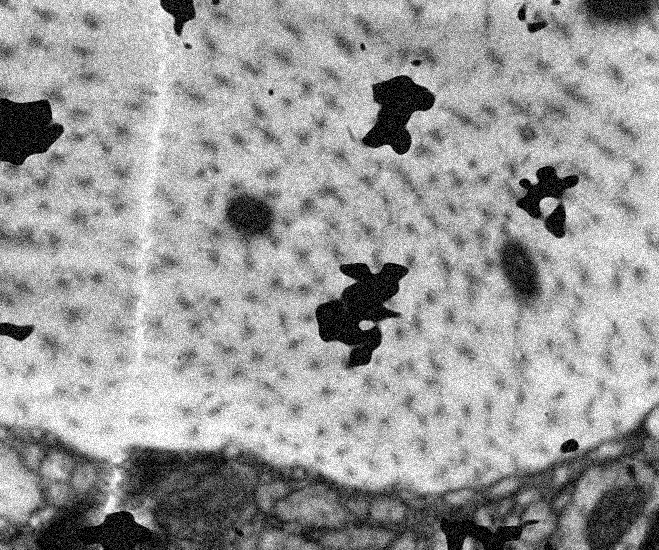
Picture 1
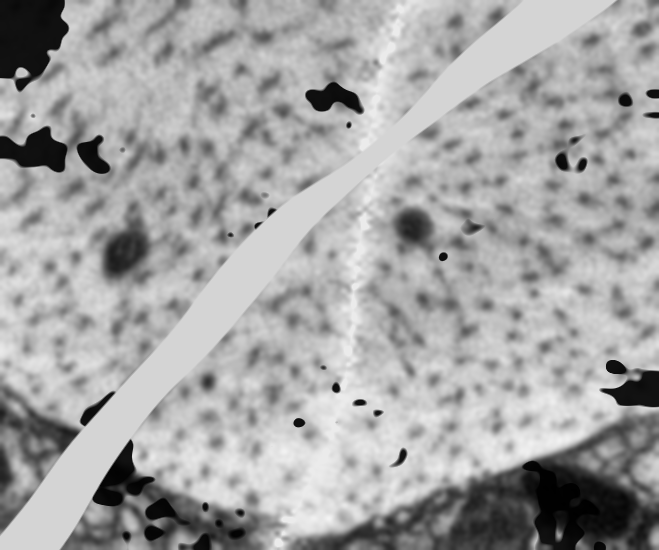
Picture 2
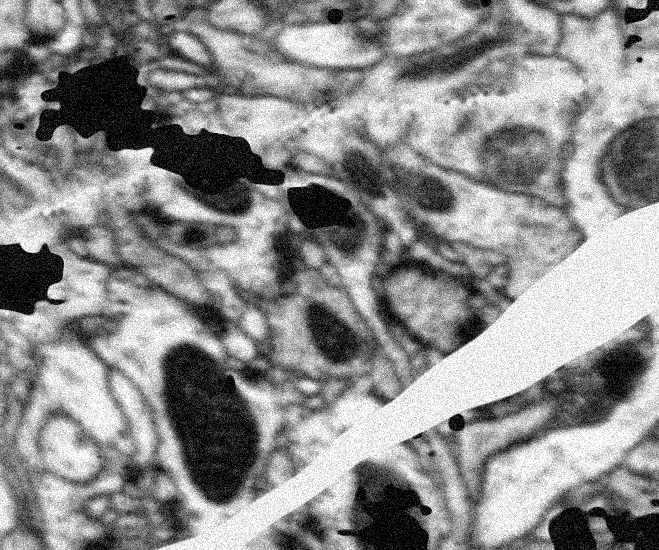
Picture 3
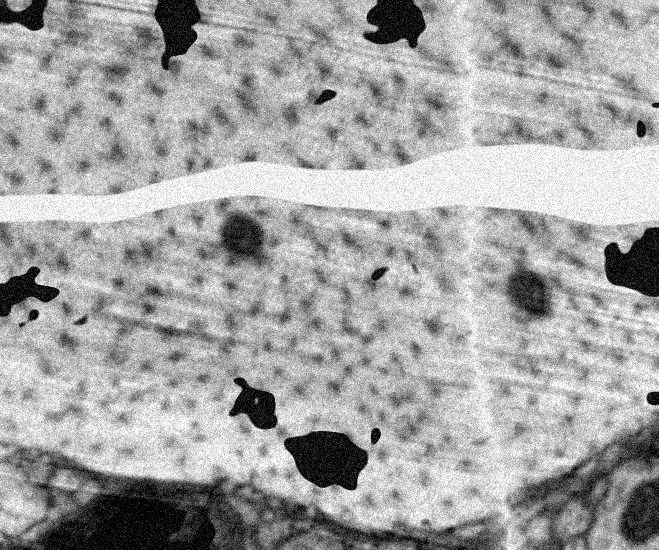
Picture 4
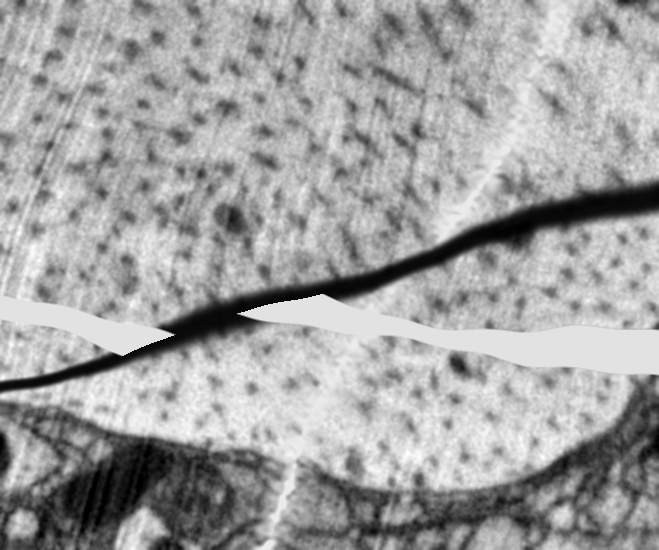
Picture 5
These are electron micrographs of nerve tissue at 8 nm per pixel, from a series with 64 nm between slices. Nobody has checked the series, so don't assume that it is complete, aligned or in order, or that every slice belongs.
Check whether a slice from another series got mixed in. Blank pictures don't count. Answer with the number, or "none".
3

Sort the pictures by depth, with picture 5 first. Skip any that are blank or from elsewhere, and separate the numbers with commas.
5, 2, 4, 1

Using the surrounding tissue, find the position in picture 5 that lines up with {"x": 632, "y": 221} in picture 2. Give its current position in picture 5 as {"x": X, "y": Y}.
{"x": 36, "y": 191}

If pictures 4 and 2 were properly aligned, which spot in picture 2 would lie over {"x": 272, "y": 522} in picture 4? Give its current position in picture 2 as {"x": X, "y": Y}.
{"x": 420, "y": 536}

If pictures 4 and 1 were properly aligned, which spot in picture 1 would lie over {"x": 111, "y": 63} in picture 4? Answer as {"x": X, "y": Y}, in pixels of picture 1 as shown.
{"x": 109, "y": 99}

